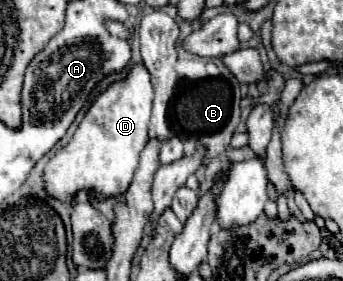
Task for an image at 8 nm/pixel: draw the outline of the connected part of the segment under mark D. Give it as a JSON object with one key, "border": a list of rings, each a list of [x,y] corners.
{"border":[[[138,64],[130,74],[102,92],[80,122],[72,140],[50,158],[42,172],[44,190],[48,196],[70,202],[76,194],[92,194],[96,202],[122,196],[134,180],[140,152],[148,142],[152,110],[152,84],[148,70]]]}

